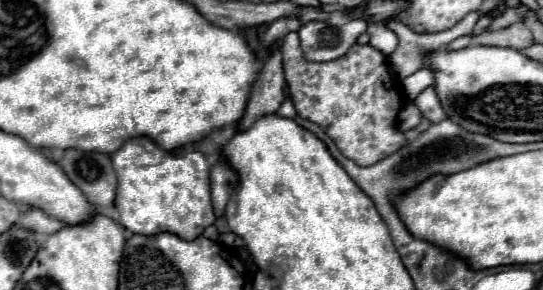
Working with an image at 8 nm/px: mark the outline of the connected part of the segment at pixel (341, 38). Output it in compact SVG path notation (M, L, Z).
M352 20L342 26L330 26L326 22L308 22L300 34L300 46L310 62L328 62L346 54L346 50L366 32L366 20Z

